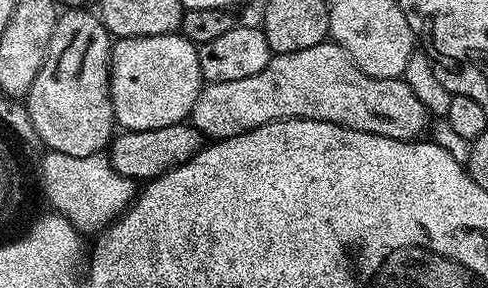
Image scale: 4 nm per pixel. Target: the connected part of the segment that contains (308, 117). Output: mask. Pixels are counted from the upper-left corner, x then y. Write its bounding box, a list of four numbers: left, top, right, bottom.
[191,43,427,141]

